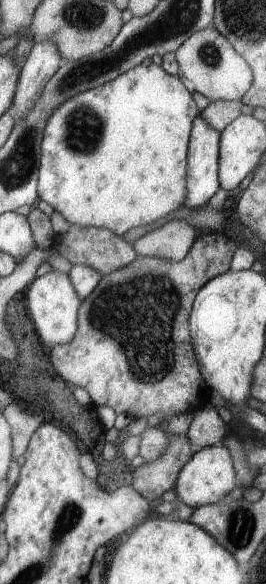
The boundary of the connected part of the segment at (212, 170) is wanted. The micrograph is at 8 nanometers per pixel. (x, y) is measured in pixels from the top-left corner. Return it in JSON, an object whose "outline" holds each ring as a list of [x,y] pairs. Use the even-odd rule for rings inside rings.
{"outline":[[[202,117],[194,121],[193,137],[189,140],[189,178],[185,206],[188,209],[204,206],[216,194],[220,185],[221,132],[210,126]]]}

